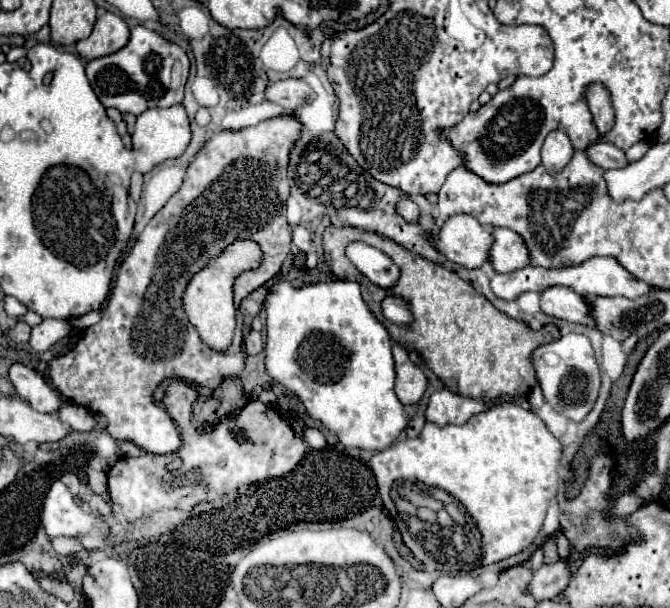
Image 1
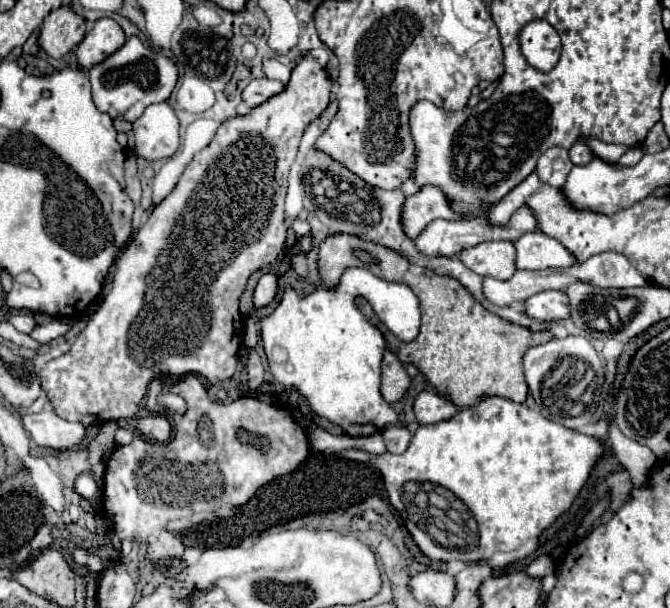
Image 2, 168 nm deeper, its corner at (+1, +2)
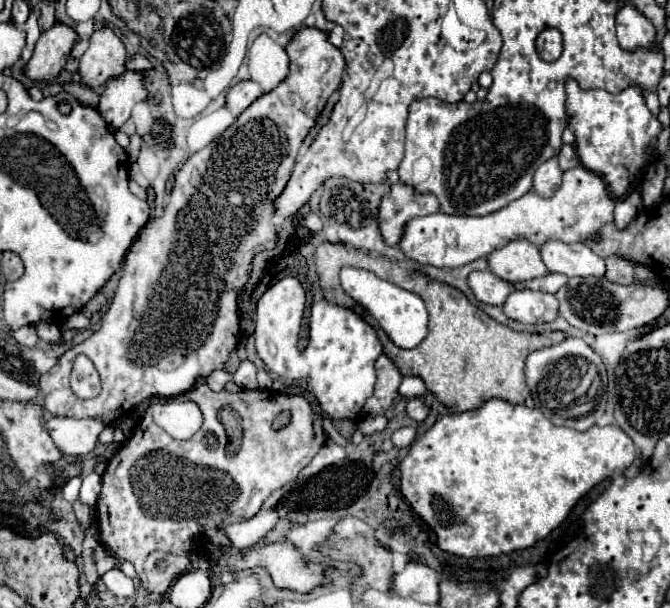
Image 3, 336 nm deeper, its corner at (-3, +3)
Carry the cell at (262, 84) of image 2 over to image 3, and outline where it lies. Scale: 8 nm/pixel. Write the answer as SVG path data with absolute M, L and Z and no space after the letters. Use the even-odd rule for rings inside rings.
M240 81L238 85L234 85L230 91L228 91L228 101L226 101L226 107L234 113L234 115L240 115L250 103L254 103L258 97L262 97L266 91L260 89L260 85L256 85L254 81Z

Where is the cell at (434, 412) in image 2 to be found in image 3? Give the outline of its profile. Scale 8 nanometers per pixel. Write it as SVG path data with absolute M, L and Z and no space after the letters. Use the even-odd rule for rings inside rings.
M414 397L414 399L410 399L410 401L408 401L408 405L406 405L406 413L408 413L408 417L410 417L410 419L414 419L414 421L420 421L420 423L422 423L422 421L428 417L430 407L428 407L422 399Z

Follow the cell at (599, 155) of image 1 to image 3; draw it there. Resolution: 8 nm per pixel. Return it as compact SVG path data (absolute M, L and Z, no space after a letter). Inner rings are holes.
M564 145L558 153L558 161L560 161L560 167L562 171L568 171L568 169L574 169L580 165L580 159L578 159L578 153L576 153L576 147L574 145Z

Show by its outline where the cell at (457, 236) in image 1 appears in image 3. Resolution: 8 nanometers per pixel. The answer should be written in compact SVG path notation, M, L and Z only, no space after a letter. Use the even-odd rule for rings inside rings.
M510 241L488 255L488 267L504 281L518 283L548 273L540 259L540 251L530 241Z

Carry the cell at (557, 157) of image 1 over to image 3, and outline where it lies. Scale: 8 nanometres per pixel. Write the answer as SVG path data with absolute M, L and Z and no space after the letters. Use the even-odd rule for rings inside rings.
M556 157L544 161L536 173L534 173L534 191L540 197L552 197L562 181L562 169L556 161Z

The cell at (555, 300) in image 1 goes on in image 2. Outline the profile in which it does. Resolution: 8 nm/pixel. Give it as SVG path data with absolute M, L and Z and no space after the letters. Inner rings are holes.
M558 290L538 292L524 302L524 314L534 320L542 320L542 322L562 320L562 318L570 316L568 296Z

